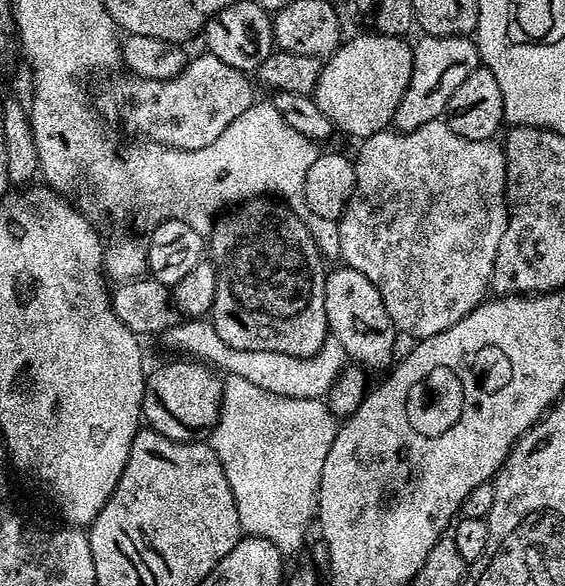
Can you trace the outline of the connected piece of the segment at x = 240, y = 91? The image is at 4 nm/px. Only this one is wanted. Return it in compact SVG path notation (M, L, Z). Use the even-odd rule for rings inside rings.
M209 54L201 55L195 60L194 57L187 59L184 70L180 70L176 78L145 80L121 74L104 81L98 88L98 97L92 100L97 115L110 124L122 123L124 131L148 138L151 144L180 150L212 146L229 124L255 104L255 85L251 77L236 70L236 66L228 66L228 62L220 62L220 58Z

